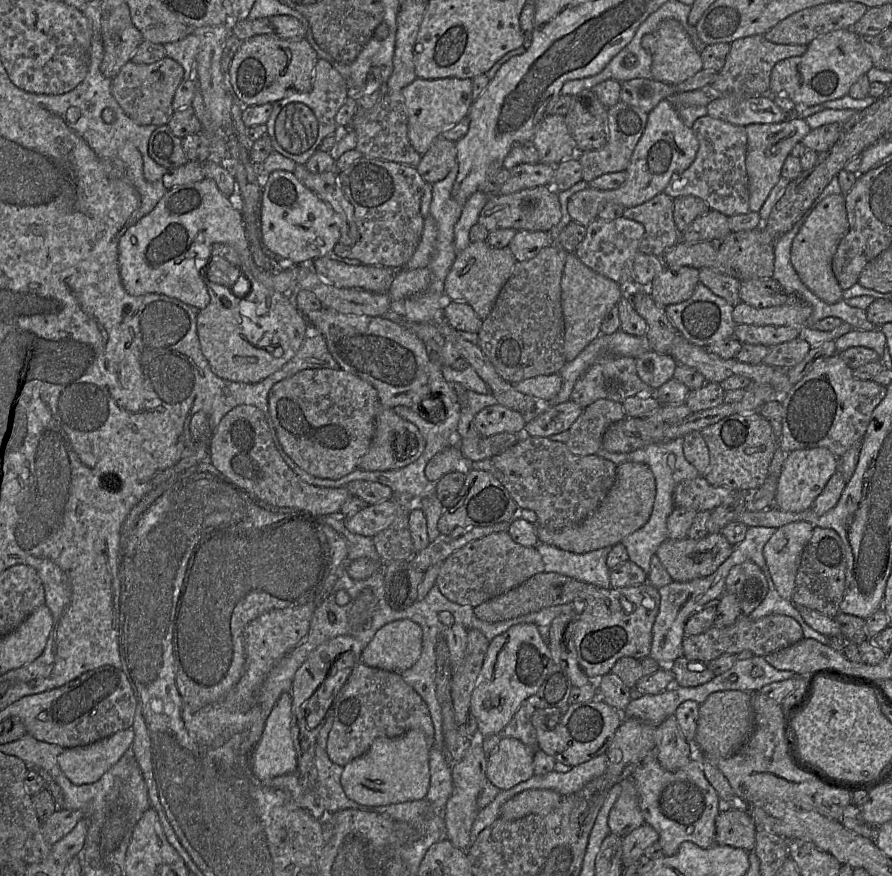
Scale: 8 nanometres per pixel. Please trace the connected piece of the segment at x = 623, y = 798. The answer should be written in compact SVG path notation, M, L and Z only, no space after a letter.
M631 776L624 778L620 785L622 791L609 813L608 826L611 834L625 837L645 824L645 821L639 808L638 793Z

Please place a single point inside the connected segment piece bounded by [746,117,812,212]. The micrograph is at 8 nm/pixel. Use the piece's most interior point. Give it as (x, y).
(768, 145)

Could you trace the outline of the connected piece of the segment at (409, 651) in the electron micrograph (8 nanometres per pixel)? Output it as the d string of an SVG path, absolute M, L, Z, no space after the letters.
M409 620L390 622L379 629L364 648L360 662L401 674L412 667L422 651L422 629Z

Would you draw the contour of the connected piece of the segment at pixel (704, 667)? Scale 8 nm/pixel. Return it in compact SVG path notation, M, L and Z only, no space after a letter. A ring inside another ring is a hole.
M680 656L667 668L673 674L673 684L680 687L695 687L705 684L715 677L708 667L709 662L687 659Z

